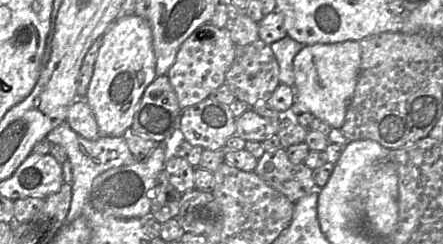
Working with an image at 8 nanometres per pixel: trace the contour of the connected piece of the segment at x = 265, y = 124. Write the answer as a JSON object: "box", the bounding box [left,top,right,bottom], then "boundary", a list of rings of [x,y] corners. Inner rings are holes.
{"box":[235,108,280,142],"boundary":[[[249,108],[240,117],[236,118],[235,125],[235,135],[246,141],[263,142],[278,133],[280,120],[263,118]]]}

